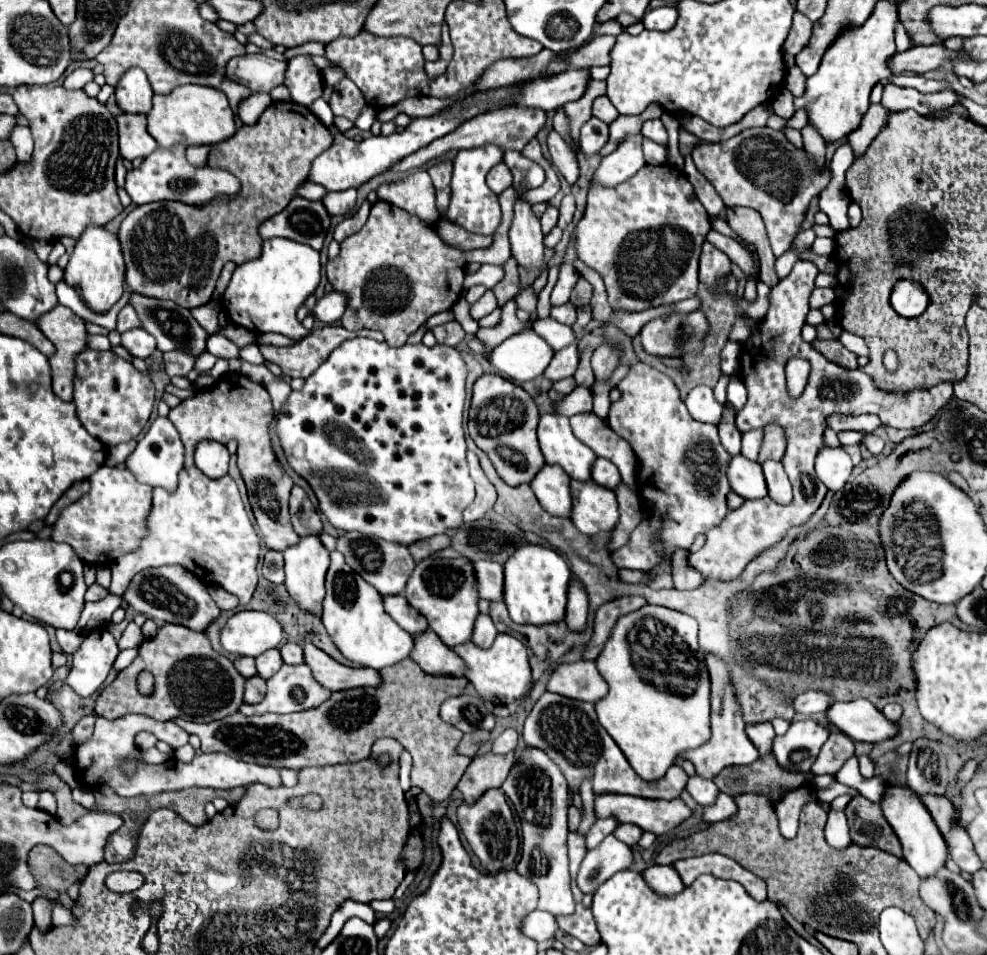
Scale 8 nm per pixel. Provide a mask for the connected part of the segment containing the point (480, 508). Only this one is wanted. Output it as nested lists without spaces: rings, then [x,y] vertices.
[[[468,452],[468,466],[470,466],[470,476],[476,482],[476,498],[474,502],[464,510],[464,522],[474,522],[480,520],[496,502],[496,490],[486,478],[486,474],[480,468],[480,462],[474,452]]]

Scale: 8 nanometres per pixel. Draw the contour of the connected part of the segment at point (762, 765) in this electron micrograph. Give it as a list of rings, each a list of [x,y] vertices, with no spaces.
[[[766,754],[748,766],[730,766],[724,768],[712,780],[720,792],[728,796],[740,796],[746,792],[764,792],[770,794],[772,802],[778,802],[784,792],[802,786],[804,774],[790,772],[778,766],[774,754]]]

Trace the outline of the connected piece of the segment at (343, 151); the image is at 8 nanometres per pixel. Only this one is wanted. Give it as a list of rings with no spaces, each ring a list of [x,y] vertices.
[[[490,102],[472,104],[472,106],[464,106],[462,104],[458,110],[450,110],[448,114],[436,114],[436,116],[428,116],[428,118],[416,118],[416,120],[410,122],[410,126],[404,132],[394,132],[390,136],[372,136],[372,138],[362,140],[362,142],[354,142],[354,140],[346,138],[342,132],[338,132],[334,126],[330,126],[330,132],[334,132],[334,144],[312,162],[312,170],[310,170],[308,180],[314,182],[314,184],[324,186],[328,192],[340,192],[340,190],[348,190],[348,188],[360,188],[370,178],[374,178],[374,176],[384,174],[386,170],[390,170],[402,158],[414,154],[416,150],[428,146],[434,140],[438,140],[438,138],[454,132],[464,122],[468,122],[474,116],[484,114],[488,110],[492,110],[492,104]]]

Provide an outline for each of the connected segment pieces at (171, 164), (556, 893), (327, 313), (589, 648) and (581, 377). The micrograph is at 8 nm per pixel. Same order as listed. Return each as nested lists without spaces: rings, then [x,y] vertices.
[[[176,144],[172,148],[156,148],[140,168],[126,174],[126,192],[134,204],[150,204],[160,200],[174,200],[188,206],[208,206],[216,198],[234,198],[240,192],[240,180],[228,170],[202,164],[192,166],[186,160],[186,146]]]
[[[528,748],[524,750],[522,760],[510,770],[502,790],[514,804],[518,818],[522,818],[522,858],[516,866],[516,872],[530,878],[538,886],[540,910],[548,910],[556,916],[570,916],[574,912],[574,898],[570,892],[566,846],[568,784],[564,782],[560,768],[548,758],[548,754]]]
[[[330,292],[316,302],[316,306],[312,310],[312,316],[318,318],[322,324],[334,324],[342,316],[344,310],[346,310],[344,294]]]
[[[622,596],[622,598],[616,598],[616,600],[608,602],[608,604],[602,604],[596,610],[594,632],[592,632],[592,638],[582,652],[582,658],[584,660],[594,660],[600,654],[604,642],[608,640],[610,630],[616,624],[616,620],[624,614],[630,614],[630,612],[642,608],[644,604],[646,604],[646,598],[642,598],[642,596]]]
[[[586,350],[580,358],[580,364],[578,364],[578,370],[574,374],[578,386],[584,386],[584,388],[590,388],[596,378],[594,378],[594,372],[592,372],[592,366],[590,366],[590,356],[592,356],[592,350]]]

